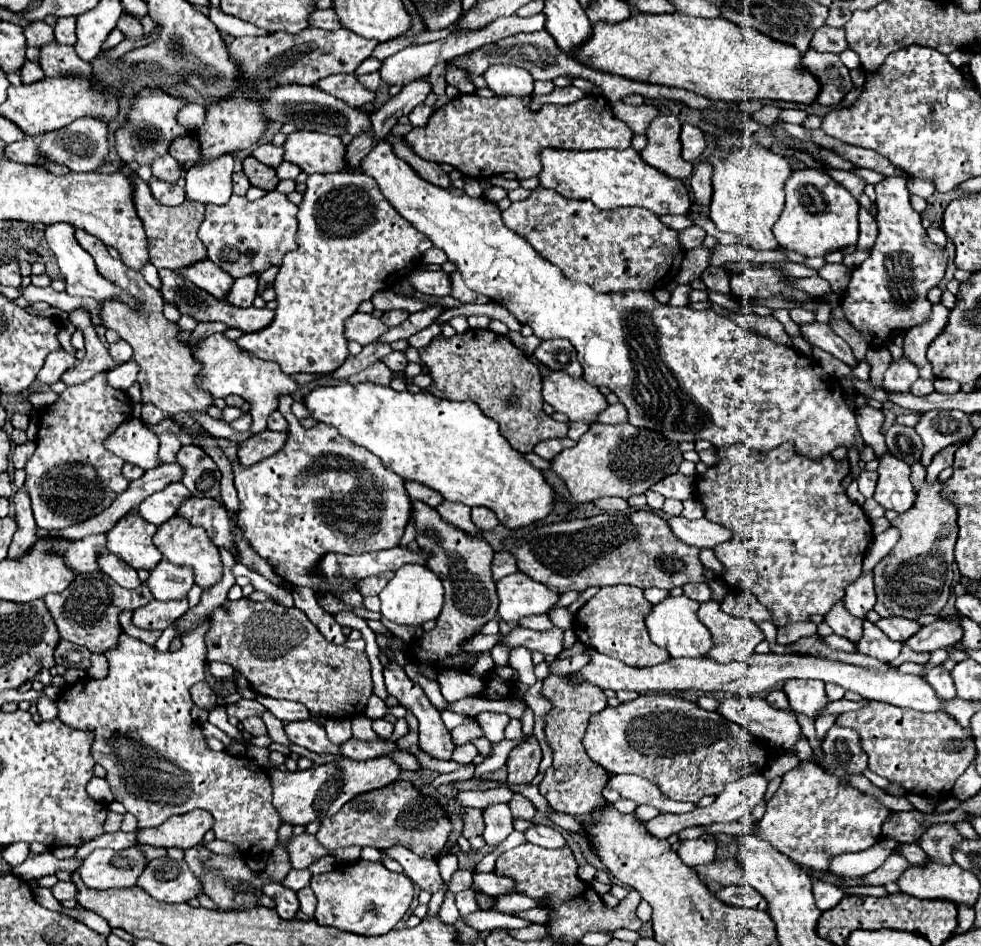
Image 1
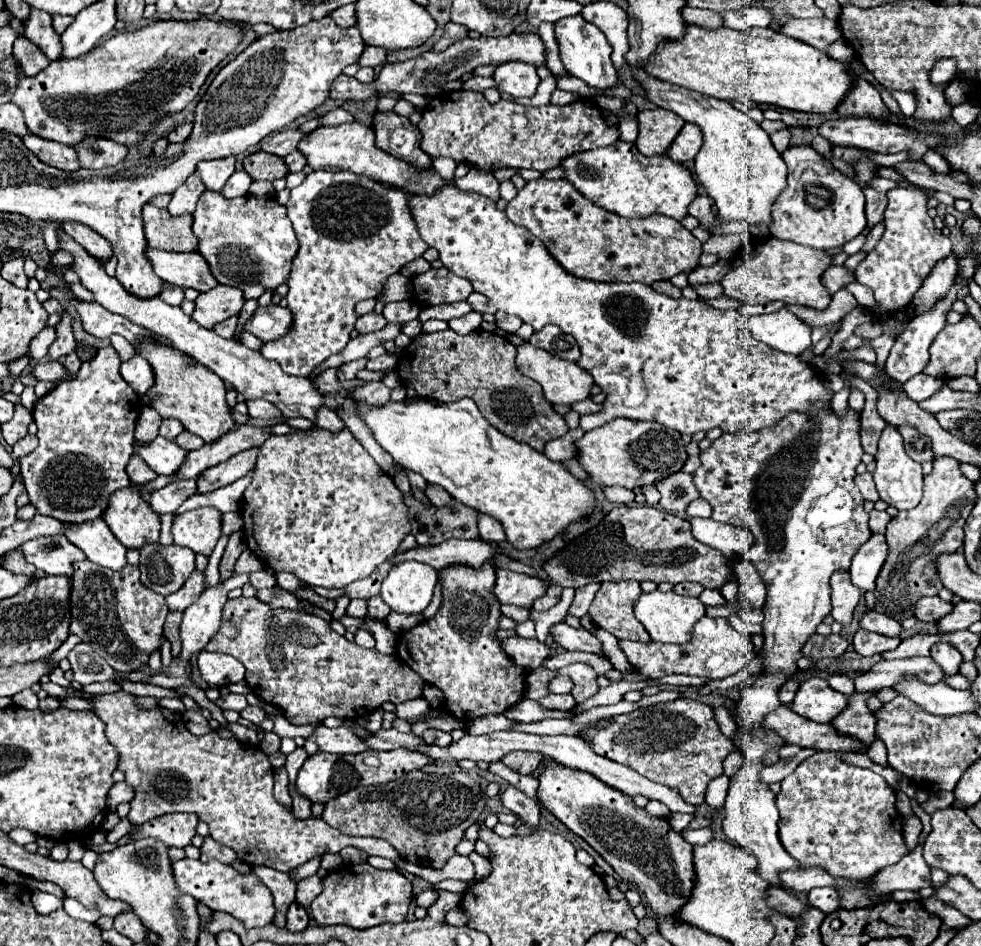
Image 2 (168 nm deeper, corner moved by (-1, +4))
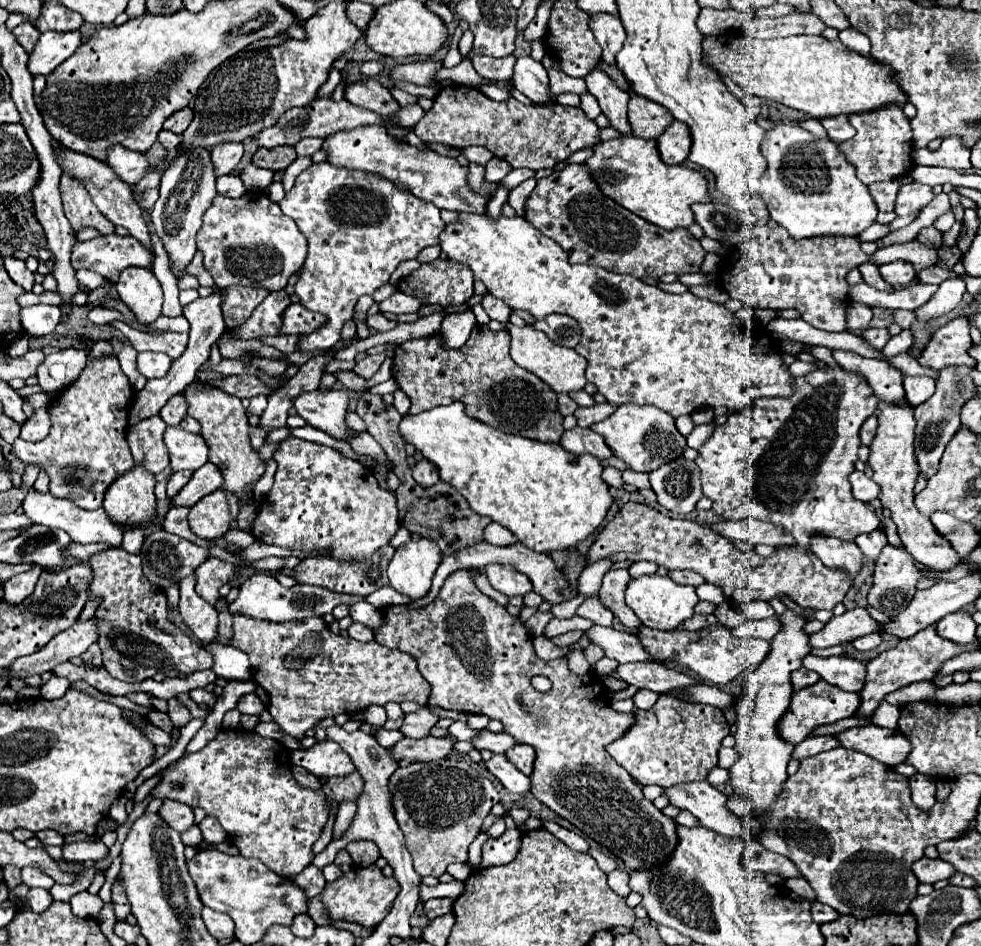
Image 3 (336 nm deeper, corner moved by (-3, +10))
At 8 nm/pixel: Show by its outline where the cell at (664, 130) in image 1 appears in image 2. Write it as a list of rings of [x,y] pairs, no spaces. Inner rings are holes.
[[[661,108],[637,112],[637,122],[639,136],[635,140],[635,146],[643,156],[665,154],[669,144],[675,140],[675,136],[681,132],[685,124],[677,114]]]

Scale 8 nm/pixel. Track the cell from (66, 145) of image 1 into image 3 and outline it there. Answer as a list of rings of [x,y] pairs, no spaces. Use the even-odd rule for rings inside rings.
[[[113,144],[107,148],[107,164],[109,168],[127,184],[137,184],[149,170],[149,162],[143,154],[127,150],[121,144]]]

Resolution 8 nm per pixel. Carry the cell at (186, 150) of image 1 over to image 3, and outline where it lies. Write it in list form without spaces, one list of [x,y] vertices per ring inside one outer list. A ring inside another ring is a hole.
[[[185,108],[185,110],[177,110],[177,114],[171,114],[171,118],[165,120],[163,130],[171,130],[175,134],[183,134],[183,130],[191,124],[193,120],[193,110]]]

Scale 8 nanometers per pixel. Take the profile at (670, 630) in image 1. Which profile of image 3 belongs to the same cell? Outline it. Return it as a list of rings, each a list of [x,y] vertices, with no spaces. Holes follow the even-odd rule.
[[[641,576],[637,580],[631,580],[625,592],[627,606],[641,618],[643,626],[655,628],[655,630],[675,630],[685,620],[693,616],[693,608],[699,602],[693,586],[677,586],[667,576]]]

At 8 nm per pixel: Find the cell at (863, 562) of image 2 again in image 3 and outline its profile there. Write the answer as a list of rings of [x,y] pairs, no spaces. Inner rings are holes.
[[[877,528],[877,530],[869,532],[869,534],[861,534],[861,536],[857,536],[855,544],[861,548],[861,552],[865,554],[865,558],[867,558],[867,560],[875,562],[875,560],[879,558],[881,550],[887,546],[887,536],[885,536],[885,530]]]

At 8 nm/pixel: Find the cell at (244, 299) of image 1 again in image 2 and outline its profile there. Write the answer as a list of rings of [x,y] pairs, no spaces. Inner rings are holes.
[[[215,286],[209,292],[199,294],[195,300],[195,312],[191,314],[191,320],[195,320],[199,326],[213,330],[215,324],[223,322],[229,316],[237,316],[243,308],[243,292],[239,288],[231,286]]]

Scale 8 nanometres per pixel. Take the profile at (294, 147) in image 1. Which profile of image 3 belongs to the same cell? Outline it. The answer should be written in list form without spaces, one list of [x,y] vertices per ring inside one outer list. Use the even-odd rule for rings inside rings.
[[[383,124],[359,126],[353,130],[341,130],[337,134],[331,134],[323,140],[321,150],[325,150],[327,162],[333,166],[377,174],[401,188],[407,188],[417,198],[433,202],[439,208],[455,212],[485,212],[487,198],[469,188],[467,166],[461,166],[455,158],[419,150],[407,142],[397,142],[395,138],[389,138]]]

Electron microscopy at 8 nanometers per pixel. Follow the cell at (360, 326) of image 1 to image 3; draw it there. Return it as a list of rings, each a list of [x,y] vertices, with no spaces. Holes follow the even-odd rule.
[[[375,314],[375,316],[367,316],[367,324],[369,328],[377,330],[377,332],[387,332],[387,330],[393,330],[397,324],[389,318],[385,318],[383,314]]]

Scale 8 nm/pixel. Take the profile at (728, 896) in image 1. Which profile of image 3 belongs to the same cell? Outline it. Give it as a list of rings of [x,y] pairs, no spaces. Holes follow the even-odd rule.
[[[811,902],[811,912],[813,912],[813,920],[817,922],[817,924],[825,924],[825,922],[831,922],[831,920],[835,920],[837,916],[839,916],[839,912],[837,910],[833,910],[833,908],[829,908],[827,904],[821,904],[821,902]]]

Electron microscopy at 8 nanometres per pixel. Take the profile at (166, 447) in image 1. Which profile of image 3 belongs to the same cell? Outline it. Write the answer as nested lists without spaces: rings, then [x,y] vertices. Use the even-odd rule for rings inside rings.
[[[179,394],[173,396],[159,412],[161,420],[167,424],[167,426],[179,426],[181,420],[187,416],[187,402],[185,398],[181,398]]]

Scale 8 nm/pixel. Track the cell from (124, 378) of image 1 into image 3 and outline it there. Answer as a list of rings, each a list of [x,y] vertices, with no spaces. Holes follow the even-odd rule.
[[[139,352],[137,368],[147,380],[163,378],[171,368],[171,358],[161,352]]]

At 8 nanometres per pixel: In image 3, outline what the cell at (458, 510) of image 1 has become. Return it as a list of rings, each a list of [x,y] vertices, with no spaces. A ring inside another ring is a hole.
[[[417,462],[415,468],[413,468],[413,478],[423,486],[423,488],[431,488],[439,482],[439,474],[437,474],[437,468],[431,464],[431,462]]]

